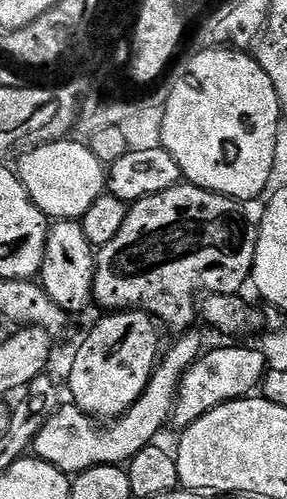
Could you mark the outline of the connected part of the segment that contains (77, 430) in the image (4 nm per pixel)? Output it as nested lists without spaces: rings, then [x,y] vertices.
[[[178,341],[167,353],[165,350],[140,399],[136,399],[136,403],[132,403],[130,410],[121,417],[113,418],[107,424],[110,425],[107,429],[102,426],[105,424],[96,424],[95,418],[88,416],[77,405],[63,404],[56,415],[52,415],[52,419],[40,427],[40,435],[36,435],[32,446],[33,456],[39,457],[44,463],[52,463],[52,467],[67,475],[77,475],[97,465],[125,466],[157,438],[154,436],[165,425],[171,424],[174,404],[178,398],[178,382],[203,353],[204,348],[198,341]]]

